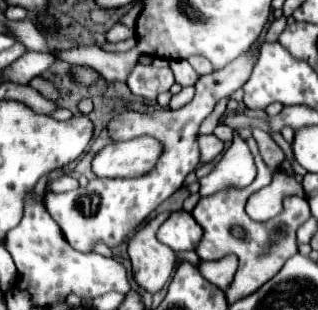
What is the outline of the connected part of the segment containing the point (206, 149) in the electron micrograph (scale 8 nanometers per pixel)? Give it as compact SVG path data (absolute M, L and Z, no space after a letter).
M197 135L197 143L199 143L199 159L201 159L201 165L203 163L211 163L215 161L217 155L221 155L221 151L225 149L223 141L219 141L215 135Z

